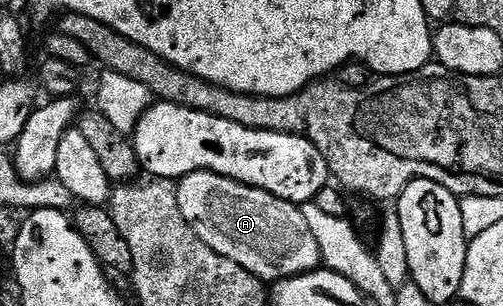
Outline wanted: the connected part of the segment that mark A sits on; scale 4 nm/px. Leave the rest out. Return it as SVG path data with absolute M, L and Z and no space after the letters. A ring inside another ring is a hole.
M196 171L177 182L180 211L190 226L220 255L240 263L267 283L301 273L312 273L322 265L322 252L304 219L301 208L281 201L263 189L248 187L236 179L212 171Z

